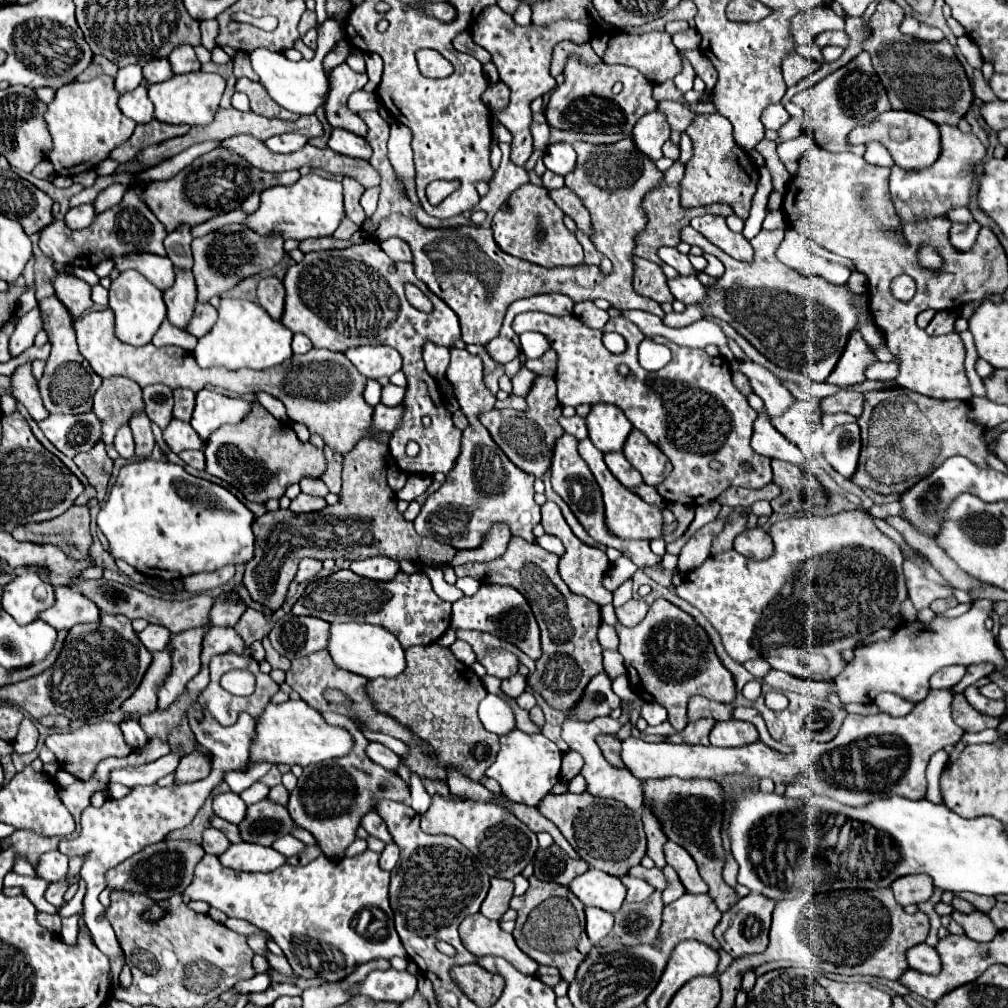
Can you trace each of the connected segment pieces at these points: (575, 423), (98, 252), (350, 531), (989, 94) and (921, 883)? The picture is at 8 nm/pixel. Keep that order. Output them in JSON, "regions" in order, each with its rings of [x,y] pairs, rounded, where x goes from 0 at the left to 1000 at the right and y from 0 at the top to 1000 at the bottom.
{"regions":[[[[569,411],[569,413],[565,413],[565,415],[562,415],[562,413],[556,413],[554,421],[560,425],[560,429],[567,431],[567,433],[569,433],[569,435],[573,435],[573,437],[579,437],[579,435],[583,435],[581,419],[579,419],[579,415],[577,415],[577,413],[573,413],[573,411]]],[[[129,185],[117,202],[97,212],[95,218],[83,228],[69,228],[65,226],[63,218],[52,220],[50,224],[46,224],[40,230],[40,248],[54,260],[93,266],[97,260],[107,258],[113,252],[121,254],[129,250],[149,250],[149,252],[165,254],[165,248],[161,244],[163,236],[165,236],[163,224],[157,220],[157,216],[151,212],[145,200]]],[[[359,435],[349,448],[341,450],[339,488],[337,498],[331,502],[323,502],[321,506],[308,510],[274,506],[264,508],[262,512],[252,516],[254,544],[250,556],[244,560],[242,581],[254,599],[266,603],[264,613],[270,613],[270,609],[282,599],[286,581],[292,575],[296,558],[302,552],[310,552],[315,556],[323,554],[361,556],[379,550],[391,556],[407,554],[415,562],[429,558],[442,560],[450,554],[452,546],[448,542],[417,532],[411,526],[411,520],[403,518],[401,512],[393,506],[393,492],[397,496],[409,498],[427,484],[429,474],[411,470],[405,474],[403,482],[395,490],[391,490],[383,480],[383,456],[381,456],[383,448],[385,448],[383,440],[377,440],[369,435]]],[[[966,69],[966,75],[964,75],[964,83],[966,83],[966,95],[972,97],[974,101],[982,101],[982,99],[988,99],[986,91],[982,89],[980,81],[976,79],[974,71],[972,69]]],[[[909,867],[909,869],[895,869],[895,871],[887,873],[885,875],[885,883],[887,883],[889,893],[895,899],[901,899],[901,897],[919,895],[925,889],[927,877],[925,877],[923,869]]]]}

